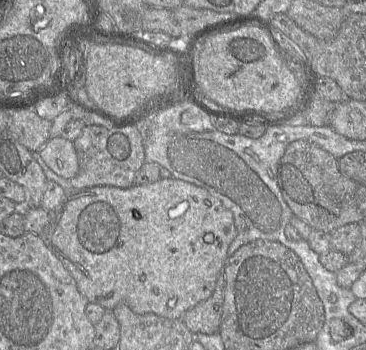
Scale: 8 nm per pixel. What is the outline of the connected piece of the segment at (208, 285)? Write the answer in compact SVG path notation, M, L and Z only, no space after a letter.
M174 177L160 178L151 184L134 184L129 188L114 186L95 186L86 189L70 188L65 191L65 196L58 208L50 213L51 223L41 236L46 246L71 273L78 290L89 302L99 304L108 311L112 311L117 305L124 303L136 314L152 313L171 320L181 319L186 311L204 302L212 295L216 281L229 257L228 248L237 235L232 212L225 208L217 198L202 187Z

